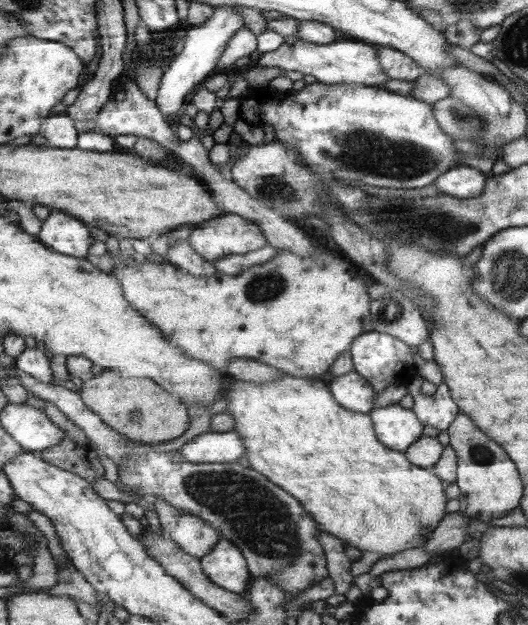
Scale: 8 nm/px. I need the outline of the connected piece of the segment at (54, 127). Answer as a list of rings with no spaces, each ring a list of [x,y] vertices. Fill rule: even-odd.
[[[51,114],[41,124],[39,132],[52,148],[77,148],[78,131],[75,120],[66,114]]]

